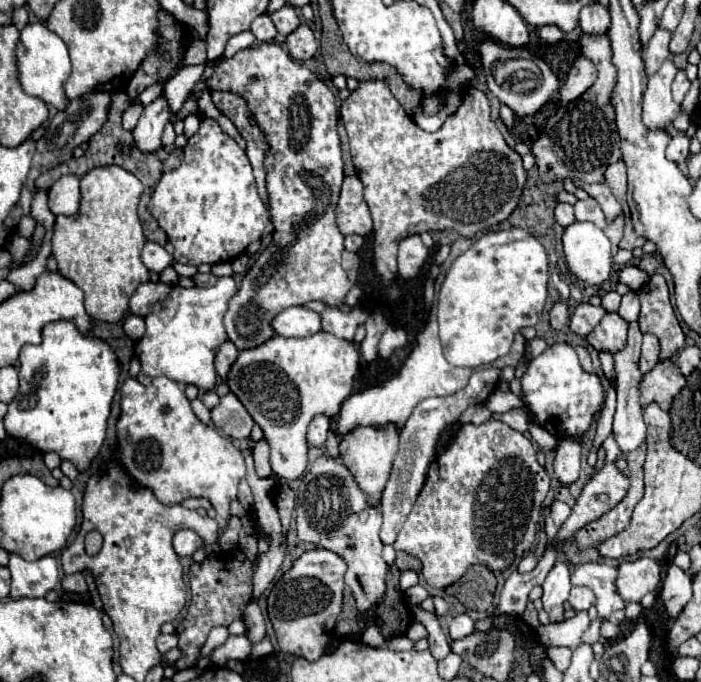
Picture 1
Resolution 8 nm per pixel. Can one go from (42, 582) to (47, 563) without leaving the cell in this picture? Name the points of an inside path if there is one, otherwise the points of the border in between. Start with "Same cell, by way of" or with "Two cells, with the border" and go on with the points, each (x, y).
Same cell, by way of (51, 582)

